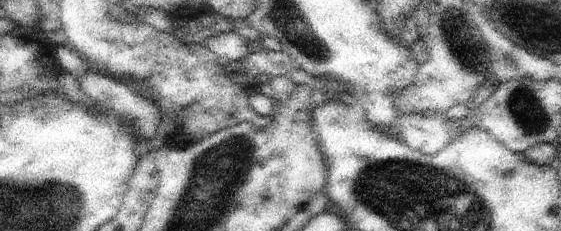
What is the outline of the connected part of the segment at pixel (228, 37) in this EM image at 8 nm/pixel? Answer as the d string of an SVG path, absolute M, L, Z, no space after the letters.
M222 32L218 37L208 38L201 44L234 65L253 52L249 39L238 32Z

